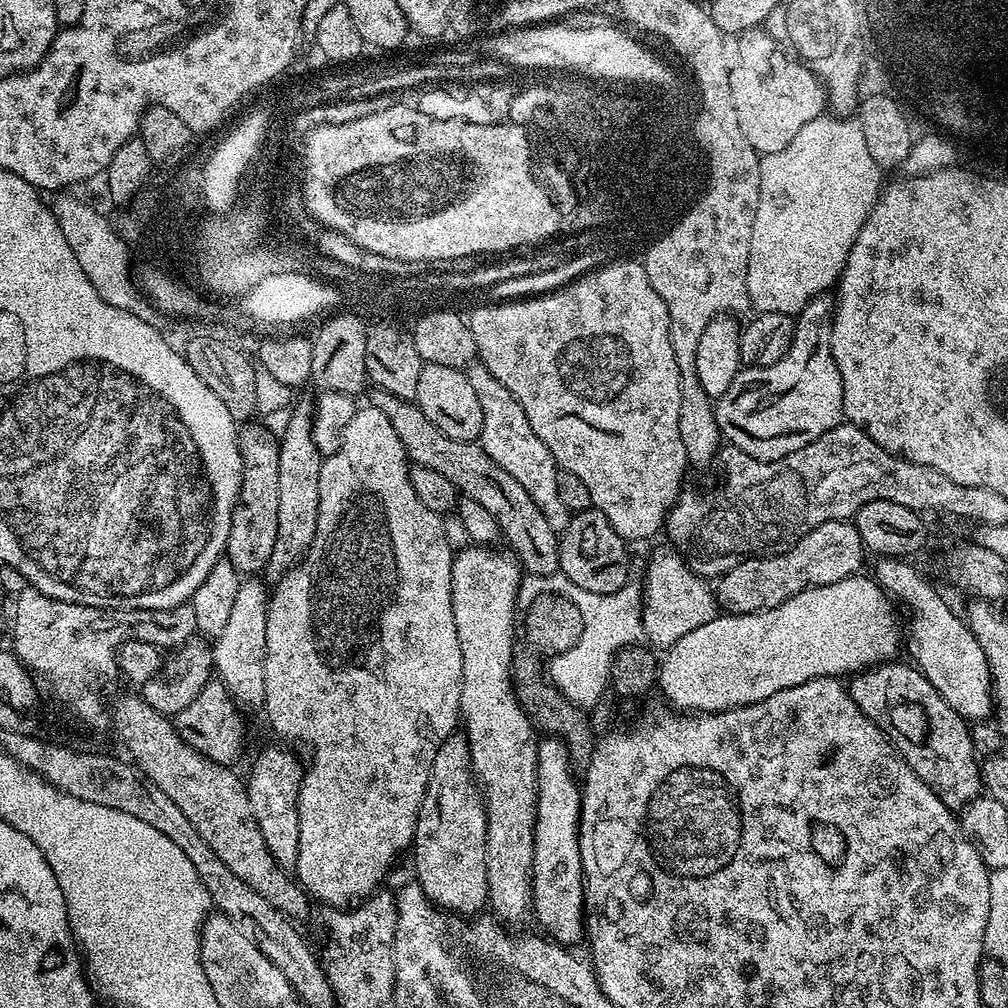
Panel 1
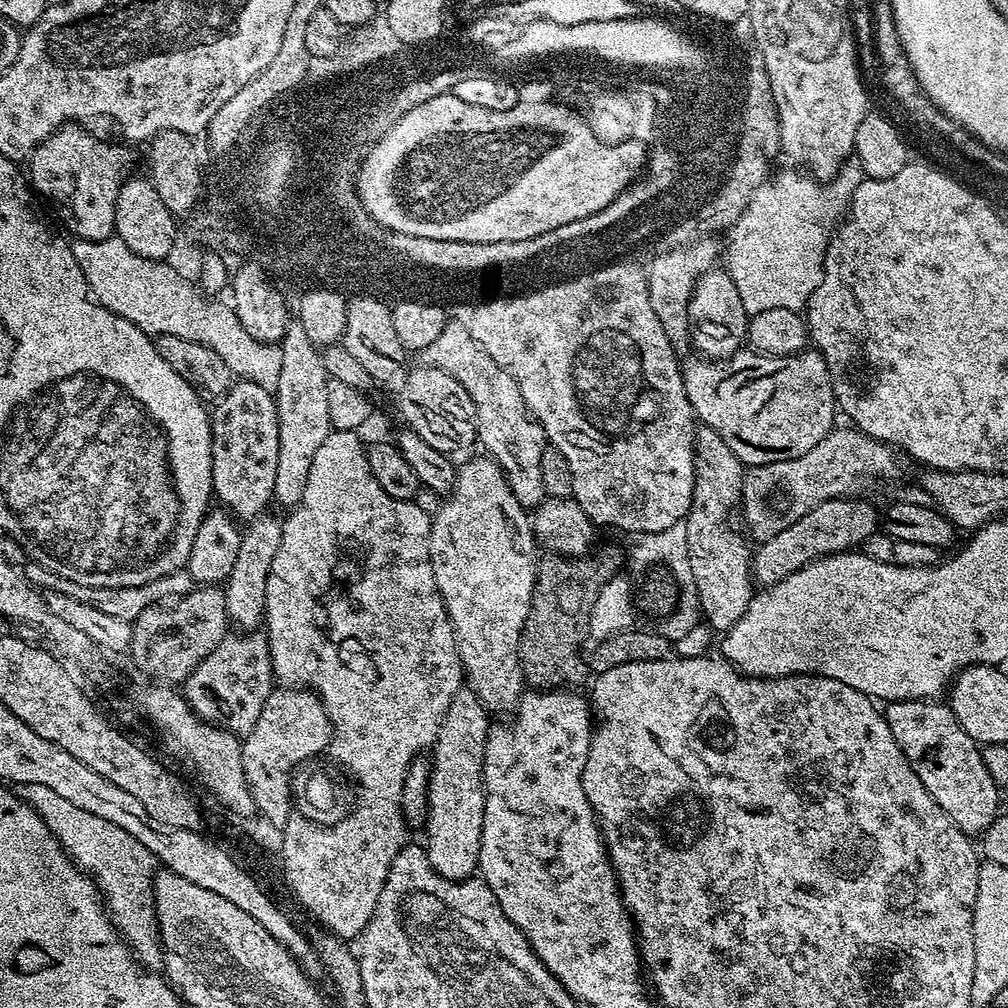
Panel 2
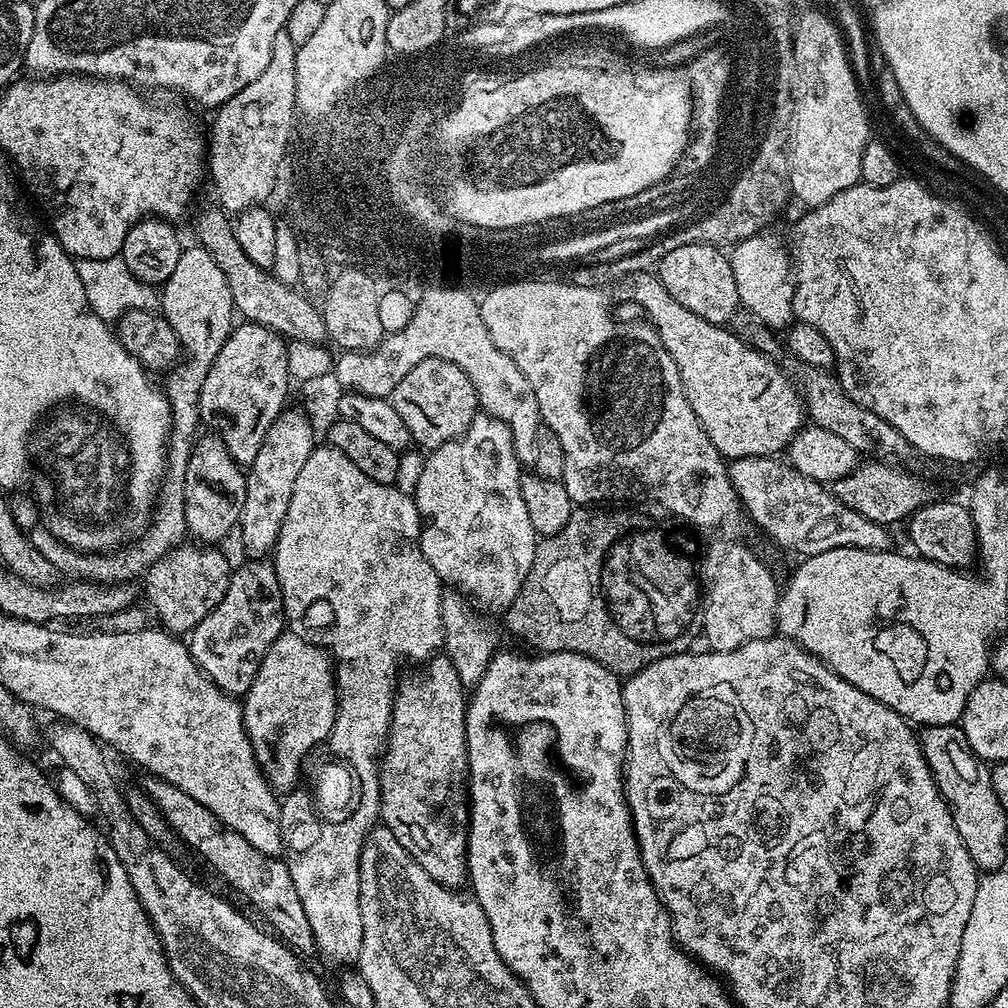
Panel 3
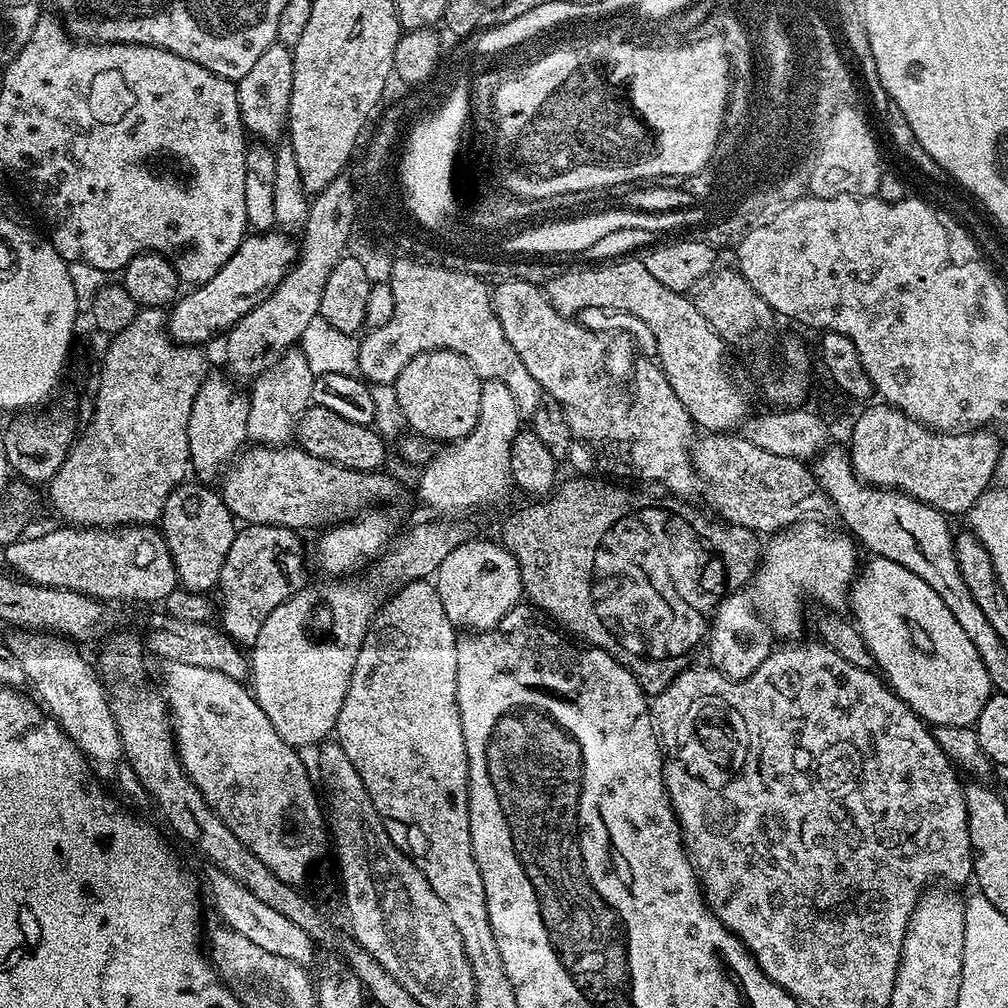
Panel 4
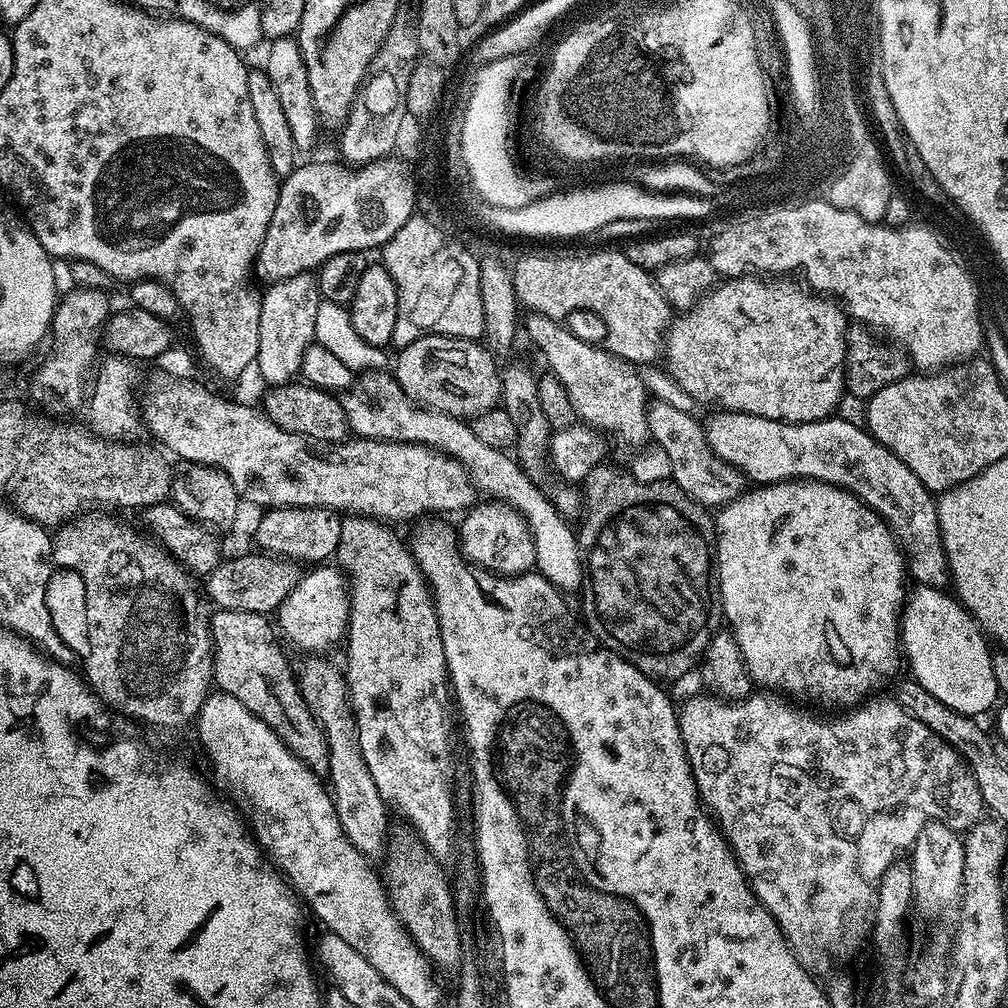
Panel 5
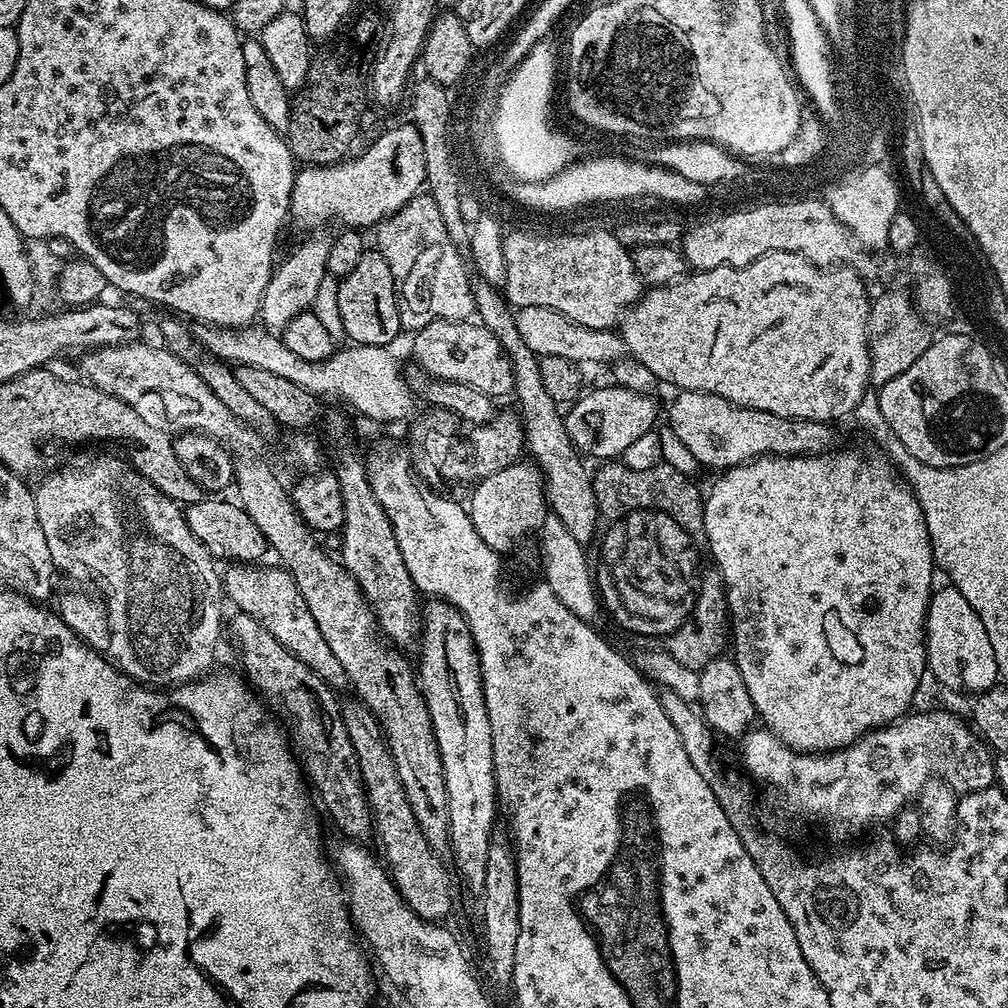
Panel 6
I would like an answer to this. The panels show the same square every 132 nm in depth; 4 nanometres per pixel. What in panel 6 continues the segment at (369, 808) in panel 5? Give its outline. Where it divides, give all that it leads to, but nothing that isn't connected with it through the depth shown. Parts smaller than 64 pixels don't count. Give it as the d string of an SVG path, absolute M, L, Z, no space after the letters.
M240 562L225 567L228 569L223 569L222 572L223 595L227 599L229 596L237 604L235 607L239 611L266 626L266 630L270 630L270 634L278 638L283 648L290 650L290 654L294 654L306 666L310 666L310 670L314 670L318 678L325 680L329 688L339 690L340 687L345 687L348 684L346 670L342 670L338 658L334 658L330 646L326 646L326 638L322 638L322 630L318 630L318 622L314 622L314 614L310 614L306 602L300 598L300 592L292 581L291 574L280 566L252 567L256 566L245 566Z

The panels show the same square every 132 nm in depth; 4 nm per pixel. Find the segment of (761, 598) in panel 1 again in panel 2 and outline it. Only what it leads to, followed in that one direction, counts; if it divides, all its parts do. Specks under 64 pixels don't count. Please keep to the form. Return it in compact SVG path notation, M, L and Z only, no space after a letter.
M864 498L822 502L822 506L814 506L810 514L798 518L794 526L786 526L786 530L774 534L757 547L760 549L755 549L752 557L753 581L760 586L777 584L782 582L782 578L794 574L794 570L811 564L813 560L821 560L835 552L846 552L863 545L865 540L877 532L876 508L867 504Z

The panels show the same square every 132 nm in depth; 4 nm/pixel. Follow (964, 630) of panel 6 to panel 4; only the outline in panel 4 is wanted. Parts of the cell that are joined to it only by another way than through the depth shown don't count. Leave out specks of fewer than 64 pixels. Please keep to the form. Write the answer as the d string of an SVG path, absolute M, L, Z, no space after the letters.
M872 556L869 561L865 568L863 565L859 569L852 582L850 604L852 600L854 627L866 642L875 667L898 699L929 725L963 728L975 725L978 714L982 714L982 706L986 706L994 689L974 642L966 638L962 626L958 626L958 618L946 610L942 598L938 598L918 574L910 574L906 566L898 566L898 562L890 562L881 556Z

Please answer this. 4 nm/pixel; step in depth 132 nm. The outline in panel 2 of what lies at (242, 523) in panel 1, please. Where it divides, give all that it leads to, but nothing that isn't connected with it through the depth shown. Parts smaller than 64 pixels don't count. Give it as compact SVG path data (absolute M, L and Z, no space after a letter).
M237 379L210 412L212 491L237 521L251 522L269 511L278 471L279 418L276 397L249 380Z

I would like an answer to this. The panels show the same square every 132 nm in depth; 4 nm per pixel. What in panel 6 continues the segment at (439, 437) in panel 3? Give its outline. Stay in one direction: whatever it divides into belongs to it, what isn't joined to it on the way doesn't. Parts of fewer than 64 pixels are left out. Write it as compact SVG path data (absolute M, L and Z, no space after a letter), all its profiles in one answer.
M435 320L426 326L415 329L412 340L411 359L420 367L438 380L453 380L462 386L474 386L482 394L493 398L499 398L511 393L514 389L514 372L510 366L508 354L502 350L498 338L490 334L484 325L479 322L469 322L467 320Z

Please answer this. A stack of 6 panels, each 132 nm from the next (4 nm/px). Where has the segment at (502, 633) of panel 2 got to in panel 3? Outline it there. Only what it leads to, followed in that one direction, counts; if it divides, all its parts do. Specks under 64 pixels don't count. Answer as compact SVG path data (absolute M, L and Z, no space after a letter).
M478 414L457 440L446 442L441 448L433 448L427 453L418 479L414 499L423 524L420 529L422 554L441 581L448 583L449 580L453 589L467 594L477 605L480 603L486 608L511 609L514 598L527 580L532 542L537 534L534 526L530 526L526 502L522 502L521 475L522 465L516 459L508 427L498 418Z

